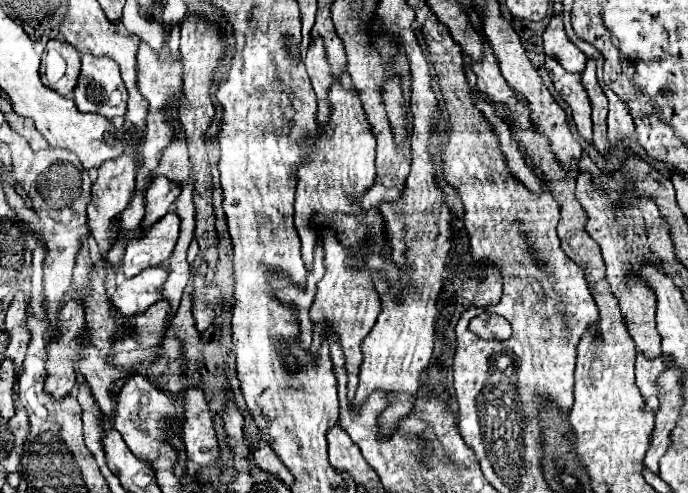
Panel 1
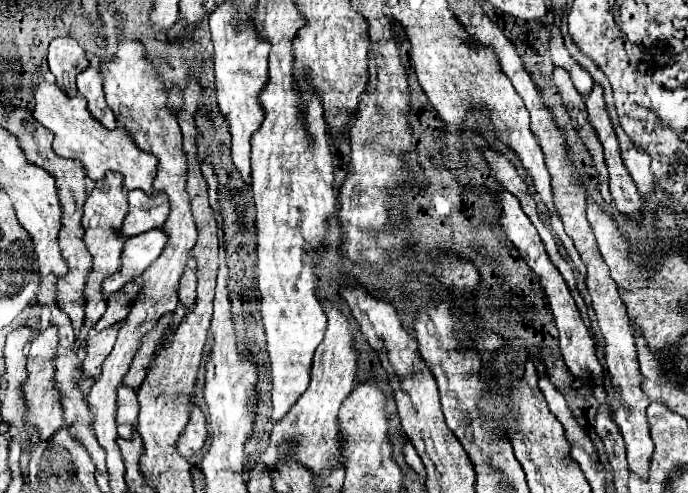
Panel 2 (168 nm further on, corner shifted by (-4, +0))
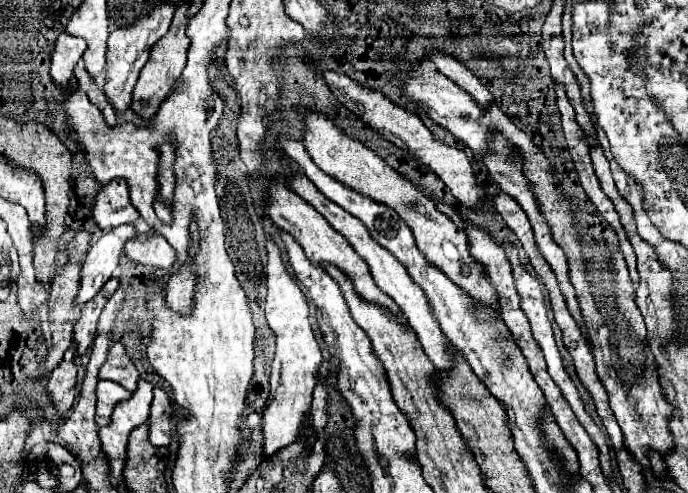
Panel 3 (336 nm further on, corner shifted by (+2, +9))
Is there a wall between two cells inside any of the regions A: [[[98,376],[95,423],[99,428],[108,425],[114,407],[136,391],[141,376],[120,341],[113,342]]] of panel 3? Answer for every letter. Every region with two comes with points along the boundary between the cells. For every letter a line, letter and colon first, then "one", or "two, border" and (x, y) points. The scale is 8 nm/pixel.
A: two, border (99, 380), (113, 380), (130, 392)

